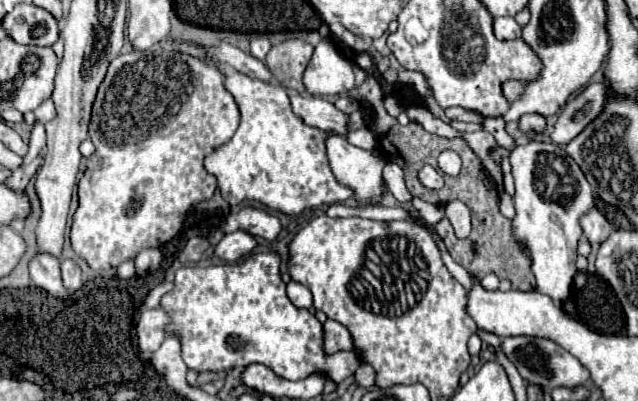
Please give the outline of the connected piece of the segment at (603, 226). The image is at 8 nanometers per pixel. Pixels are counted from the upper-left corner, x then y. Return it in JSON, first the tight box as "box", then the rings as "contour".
{"box":[580,207,612,245],"contour":[[[592,207],[592,209],[582,217],[580,225],[582,225],[582,231],[584,231],[584,235],[588,237],[588,241],[594,243],[594,245],[600,245],[600,243],[606,241],[606,237],[610,237],[610,233],[612,233],[610,221],[608,221],[602,213],[598,213],[596,207]]]}

